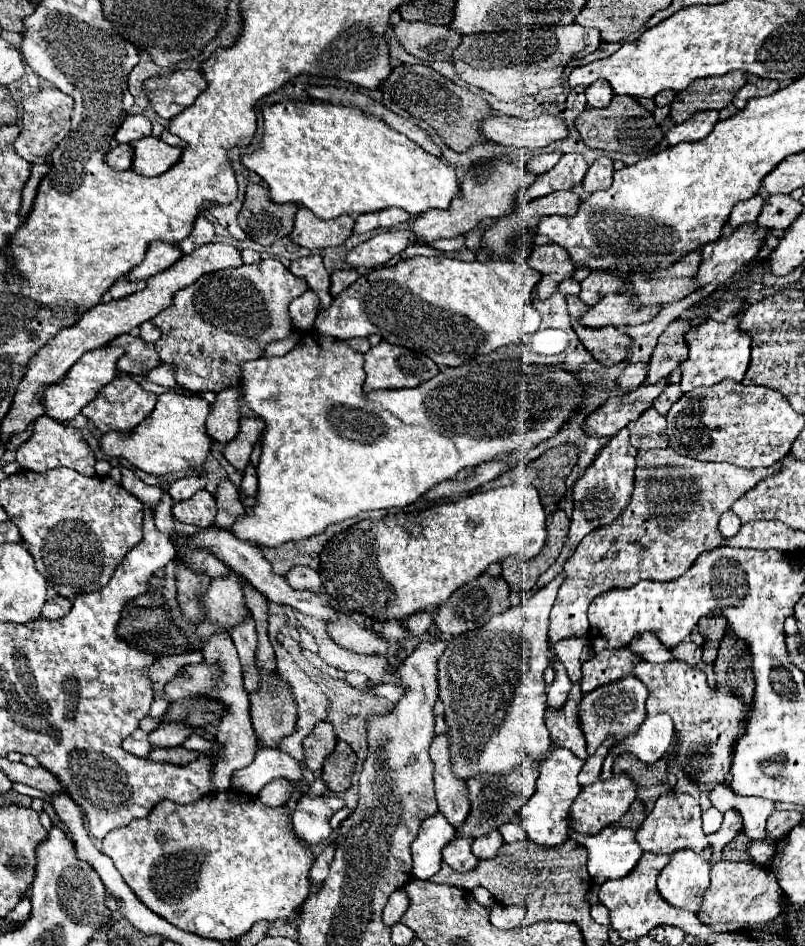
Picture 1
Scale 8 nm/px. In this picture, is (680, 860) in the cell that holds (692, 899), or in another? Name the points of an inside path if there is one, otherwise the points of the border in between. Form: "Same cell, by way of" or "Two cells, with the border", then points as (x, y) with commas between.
Same cell, by way of (688, 893)

